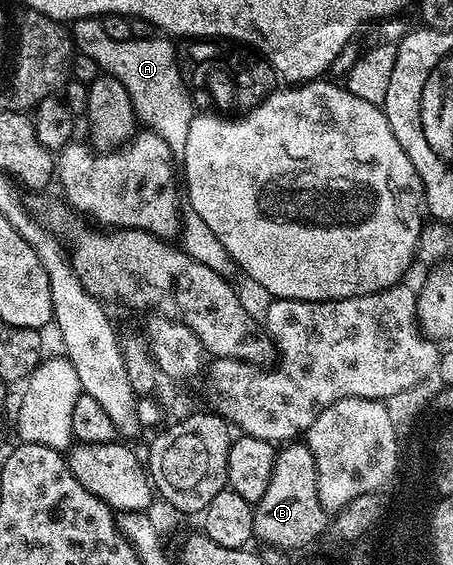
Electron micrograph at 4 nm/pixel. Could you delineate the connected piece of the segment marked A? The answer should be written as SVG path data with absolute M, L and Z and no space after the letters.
M98 17L73 20L72 38L81 54L92 57L98 68L116 77L116 81L128 89L137 122L164 137L175 157L181 157L184 145L188 145L188 129L192 129L196 110L191 88L186 87L186 79L178 68L180 55L176 47L170 44L173 42L166 37L112 41L112 37L104 33L104 25Z

